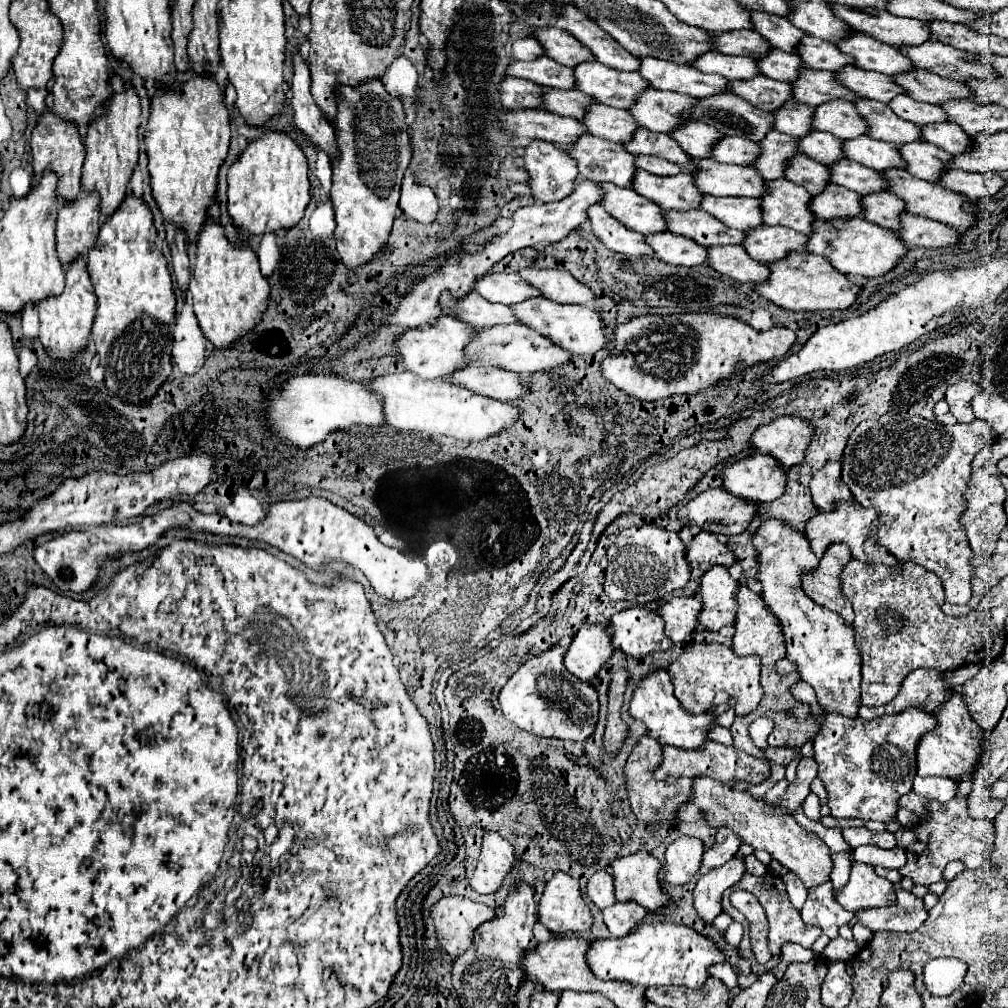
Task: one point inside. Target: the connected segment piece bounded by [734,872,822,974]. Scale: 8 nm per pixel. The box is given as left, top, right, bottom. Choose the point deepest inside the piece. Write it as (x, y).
(784, 920)

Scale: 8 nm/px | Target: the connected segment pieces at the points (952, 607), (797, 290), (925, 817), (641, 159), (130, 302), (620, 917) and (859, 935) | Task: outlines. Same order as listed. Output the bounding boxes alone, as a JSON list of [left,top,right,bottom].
[[942,598,980,616],[754,252,860,310],[898,792,992,886],[634,156,680,176],[88,192,176,404],[602,902,646,938],[852,923,874,946]]

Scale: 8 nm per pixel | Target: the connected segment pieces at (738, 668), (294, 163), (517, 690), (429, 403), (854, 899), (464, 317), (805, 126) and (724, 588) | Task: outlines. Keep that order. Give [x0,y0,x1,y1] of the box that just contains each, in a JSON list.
[[668,644,762,716],[228,130,310,234],[498,642,598,740],[364,372,518,440],[836,862,894,912],[438,290,514,328],[772,100,814,138],[698,566,738,630]]

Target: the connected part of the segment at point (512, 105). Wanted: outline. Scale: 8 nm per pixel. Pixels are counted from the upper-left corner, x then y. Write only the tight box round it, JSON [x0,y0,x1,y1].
[500,76,542,110]

